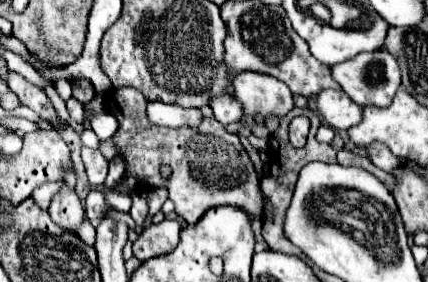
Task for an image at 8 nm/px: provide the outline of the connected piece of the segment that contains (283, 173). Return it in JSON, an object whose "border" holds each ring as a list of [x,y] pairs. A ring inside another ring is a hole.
{"border":[[[291,109],[283,119],[281,119],[281,125],[279,129],[269,137],[269,149],[267,149],[267,167],[269,167],[269,175],[261,179],[261,191],[265,195],[265,219],[263,219],[263,239],[267,241],[269,249],[273,251],[279,251],[279,253],[289,253],[289,255],[297,255],[305,261],[303,253],[297,251],[297,247],[293,243],[289,243],[289,239],[283,235],[283,217],[285,217],[285,211],[289,207],[289,201],[291,201],[291,195],[293,195],[293,187],[295,187],[295,181],[297,181],[297,175],[301,171],[301,167],[305,167],[307,163],[313,163],[313,161],[321,161],[321,163],[337,163],[337,151],[331,147],[331,145],[321,145],[317,143],[315,139],[315,133],[319,129],[321,121],[319,117],[311,111],[311,109]],[[297,115],[305,115],[309,117],[311,121],[311,131],[309,131],[309,137],[307,137],[307,145],[303,149],[295,149],[291,143],[289,143],[289,123],[293,117]]]}

